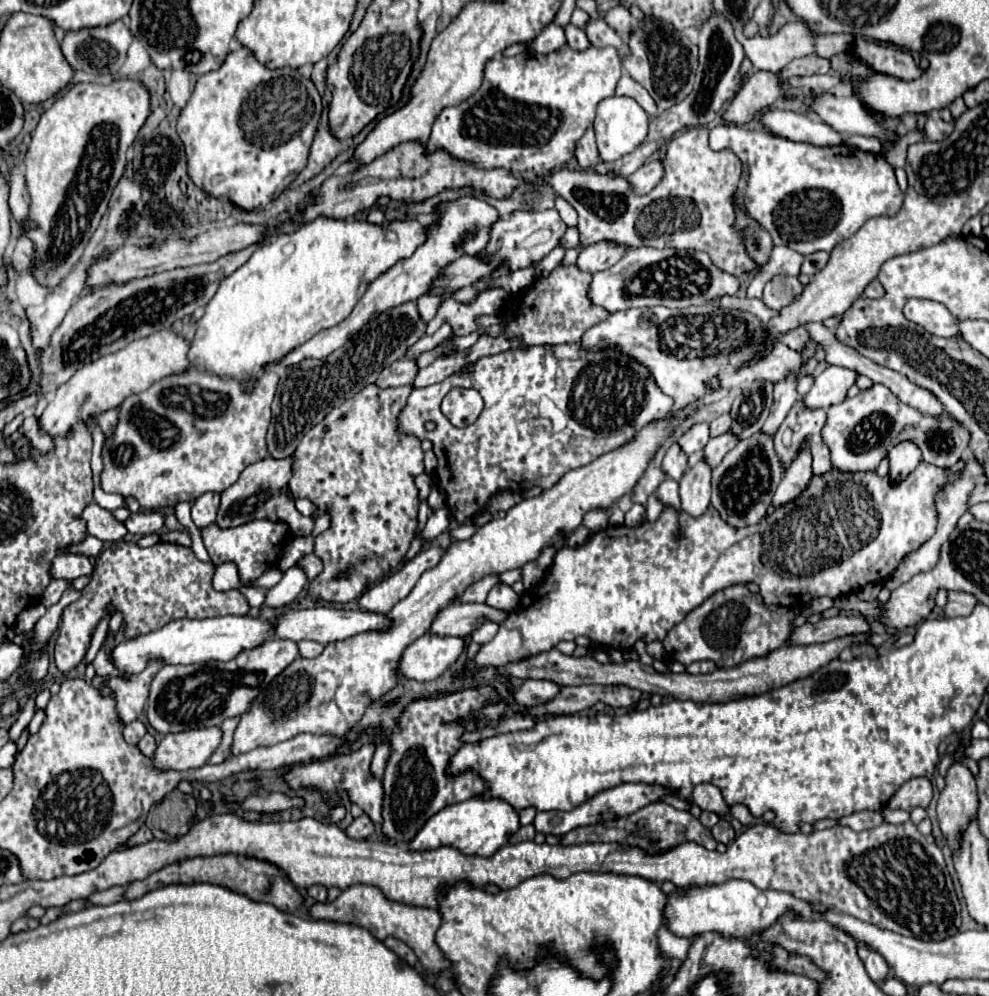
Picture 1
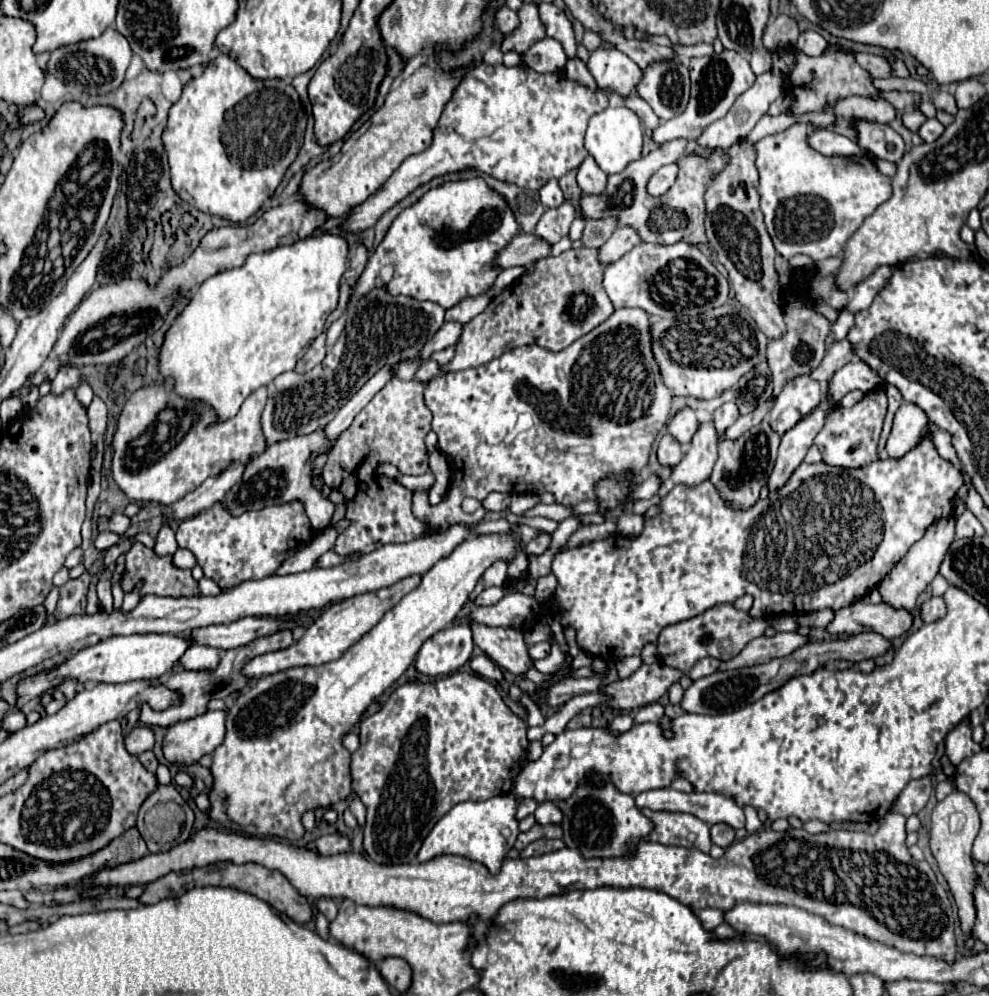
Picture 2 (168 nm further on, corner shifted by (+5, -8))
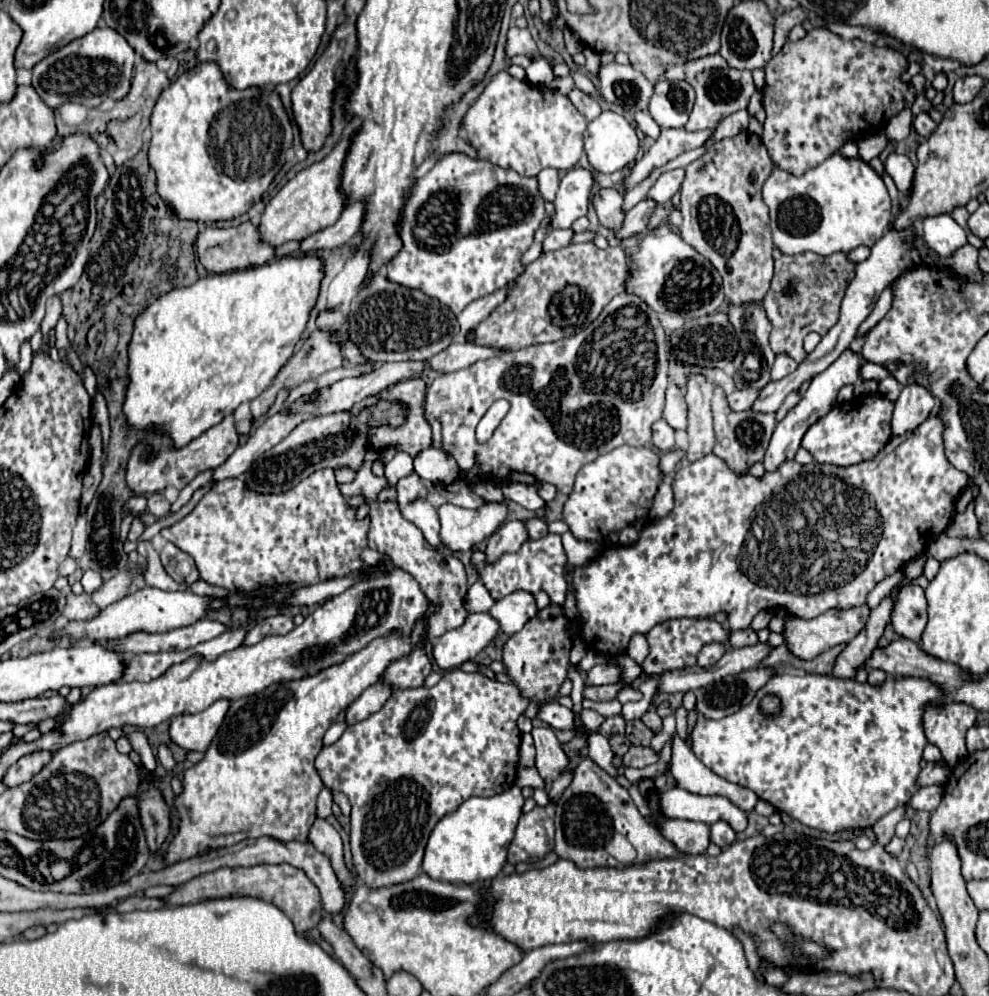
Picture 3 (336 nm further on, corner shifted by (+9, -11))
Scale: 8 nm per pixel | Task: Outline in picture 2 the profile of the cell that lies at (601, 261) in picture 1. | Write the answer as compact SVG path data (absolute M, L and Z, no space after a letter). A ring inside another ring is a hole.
M621 225L621 227L615 229L611 239L603 247L599 247L599 259L603 263L613 263L639 243L641 243L639 233L629 225Z

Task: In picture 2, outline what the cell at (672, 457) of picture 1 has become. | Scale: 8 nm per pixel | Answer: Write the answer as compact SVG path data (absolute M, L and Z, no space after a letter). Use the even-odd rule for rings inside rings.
M665 433L665 435L661 437L661 441L659 441L657 457L659 457L661 465L671 465L671 467L675 467L675 465L681 461L681 457L683 457L679 441L677 441L675 437L671 437L669 433Z

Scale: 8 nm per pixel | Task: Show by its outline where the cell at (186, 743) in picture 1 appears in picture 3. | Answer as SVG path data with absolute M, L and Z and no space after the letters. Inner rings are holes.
M219 700L203 712L175 716L169 726L171 740L189 752L191 750L205 752L209 748L211 740L215 738L221 722L225 718L227 708L229 708L229 700Z

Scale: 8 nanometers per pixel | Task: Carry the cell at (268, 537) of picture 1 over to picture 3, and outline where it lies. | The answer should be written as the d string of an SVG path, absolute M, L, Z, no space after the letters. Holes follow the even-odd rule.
M325 468L283 494L255 494L247 490L245 482L239 478L215 482L193 512L173 526L163 528L161 536L193 556L199 578L207 584L227 590L255 592L261 584L291 582L295 588L301 588L329 578L353 574L363 566L359 552L367 546L367 530L369 520L355 520L355 510L351 510L345 504L345 498L339 494L335 472Z

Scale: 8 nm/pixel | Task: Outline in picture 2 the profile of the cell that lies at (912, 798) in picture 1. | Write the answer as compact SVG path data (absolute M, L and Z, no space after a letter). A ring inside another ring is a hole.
M925 775L921 779L913 779L901 791L901 795L897 797L893 809L899 811L899 813L903 813L905 817L915 815L915 813L919 813L925 807L931 791L933 791L933 787L931 787L931 775Z

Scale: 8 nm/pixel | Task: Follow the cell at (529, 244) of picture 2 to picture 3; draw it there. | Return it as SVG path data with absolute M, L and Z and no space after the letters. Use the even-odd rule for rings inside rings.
M551 230L547 234L547 238L543 240L543 252L565 248L569 244L571 236L573 236L573 230Z

